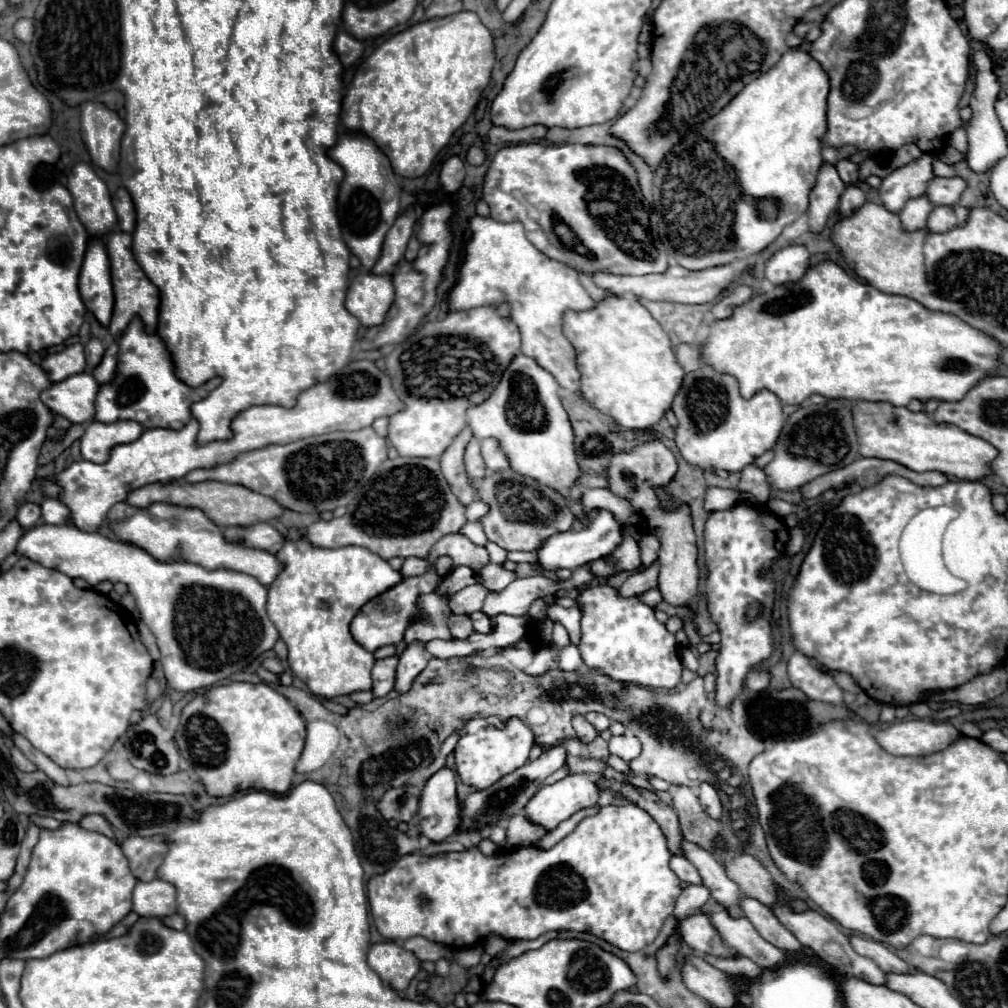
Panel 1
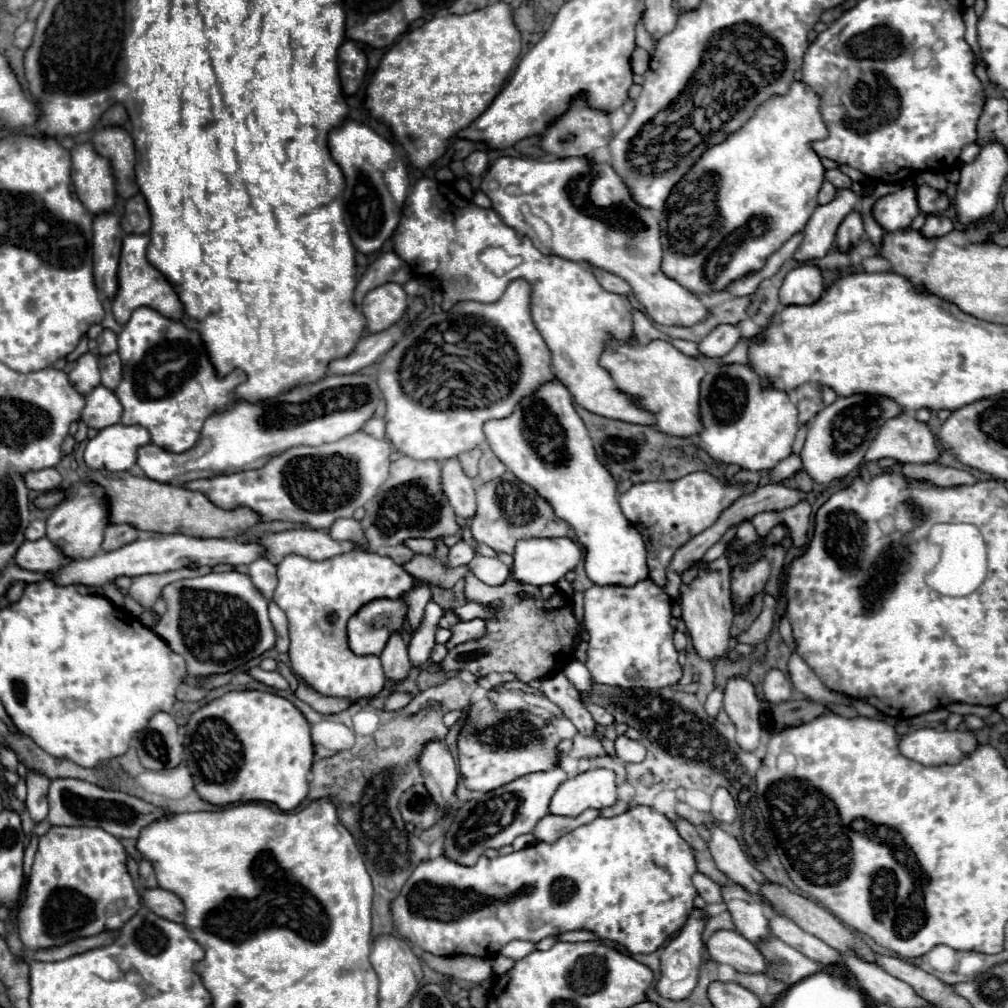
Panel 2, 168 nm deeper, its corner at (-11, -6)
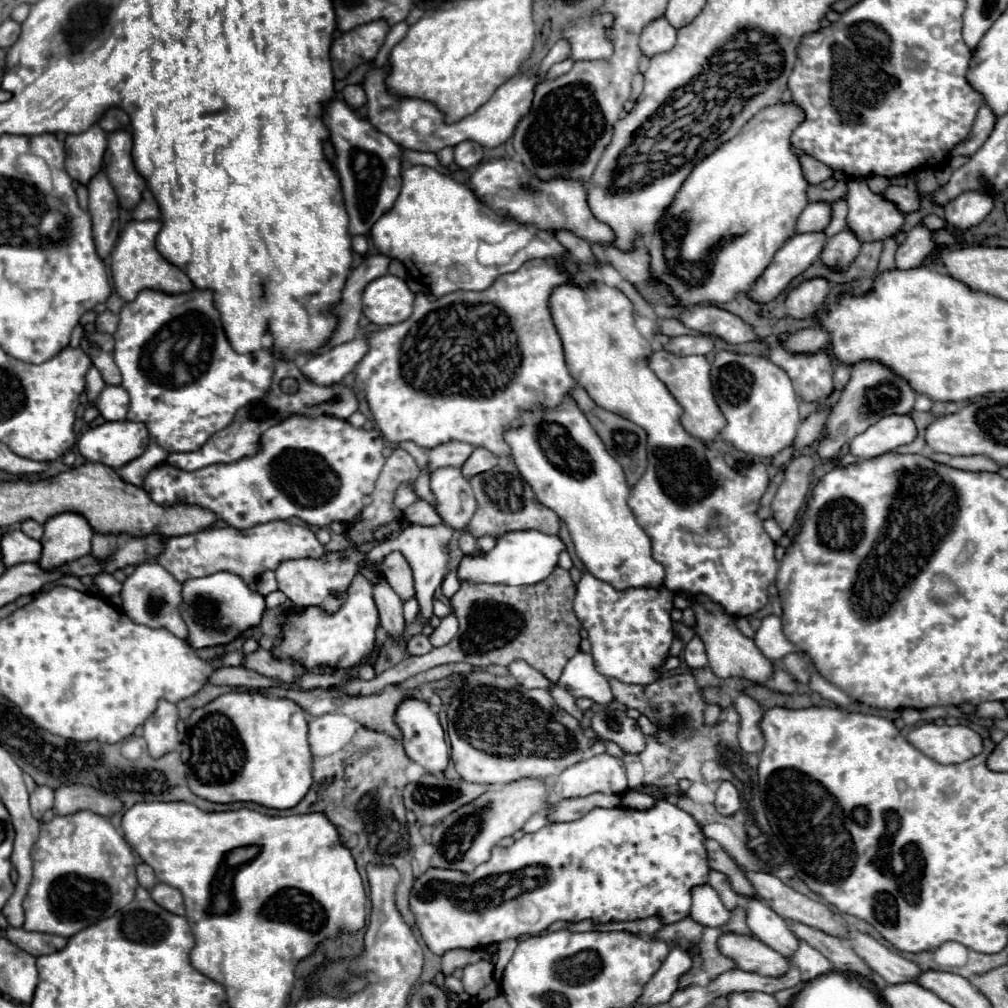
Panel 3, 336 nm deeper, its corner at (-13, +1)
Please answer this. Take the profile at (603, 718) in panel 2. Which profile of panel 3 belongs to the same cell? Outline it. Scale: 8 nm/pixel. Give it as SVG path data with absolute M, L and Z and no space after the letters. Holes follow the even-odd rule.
M579 651L563 669L563 675L557 681L559 687L565 687L573 697L587 697L603 707L613 701L609 681L597 673L593 657Z

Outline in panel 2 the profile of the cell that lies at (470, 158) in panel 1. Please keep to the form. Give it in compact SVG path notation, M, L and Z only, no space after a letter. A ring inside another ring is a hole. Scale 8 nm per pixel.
M473 150L465 160L465 172L471 176L483 176L487 172L487 154L483 150Z

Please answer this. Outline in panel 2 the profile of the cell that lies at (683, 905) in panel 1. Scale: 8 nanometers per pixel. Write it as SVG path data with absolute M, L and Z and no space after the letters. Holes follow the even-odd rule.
M693 910L689 920L685 922L685 926L679 930L679 934L675 938L671 938L671 942L663 948L661 954L661 978L655 986L655 990L659 992L659 996L669 998L669 1000L685 1000L693 988L697 986L697 976L699 976L699 968L701 968L701 950L703 950L703 942L701 942L701 932L705 928L705 910Z

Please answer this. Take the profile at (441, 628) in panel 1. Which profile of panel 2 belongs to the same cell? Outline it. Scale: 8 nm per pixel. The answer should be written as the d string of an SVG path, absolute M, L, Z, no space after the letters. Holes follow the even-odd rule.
M417 586L417 588L411 588L409 592L405 592L401 596L401 600L407 604L407 622L411 626L411 630L417 630L419 628L419 622L423 618L423 610L425 610L425 604L431 600L431 592L427 586Z

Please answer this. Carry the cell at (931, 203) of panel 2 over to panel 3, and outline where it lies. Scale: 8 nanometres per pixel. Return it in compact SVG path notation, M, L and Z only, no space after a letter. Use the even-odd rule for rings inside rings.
M891 185L887 191L885 191L885 197L889 201L893 201L903 213L913 213L921 207L921 199L923 195L917 191L917 187L911 187L911 185L905 185L905 187L897 187L897 185Z

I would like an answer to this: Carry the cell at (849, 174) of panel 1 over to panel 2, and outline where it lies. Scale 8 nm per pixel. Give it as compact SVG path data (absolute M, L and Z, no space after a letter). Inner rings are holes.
M833 168L833 170L825 170L825 180L829 180L837 190L841 188L849 188L851 186L851 178L845 176L841 170Z

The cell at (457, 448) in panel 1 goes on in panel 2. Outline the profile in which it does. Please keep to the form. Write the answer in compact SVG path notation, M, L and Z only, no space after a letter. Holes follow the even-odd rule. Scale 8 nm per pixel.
M447 460L441 470L441 490L445 492L453 512L459 518L471 518L475 514L475 486L463 472L457 460Z

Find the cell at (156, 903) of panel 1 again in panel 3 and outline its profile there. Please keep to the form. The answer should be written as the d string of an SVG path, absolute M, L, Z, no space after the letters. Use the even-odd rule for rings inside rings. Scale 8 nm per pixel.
M157 883L153 889L151 889L151 897L153 901L167 909L169 913L175 913L175 915L185 915L185 907L183 907L183 895L179 893L179 889L167 885L167 883Z

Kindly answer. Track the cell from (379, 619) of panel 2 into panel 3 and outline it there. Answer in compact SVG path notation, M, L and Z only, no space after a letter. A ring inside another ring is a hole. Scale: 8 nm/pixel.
M359 575L351 583L349 597L347 597L347 601L341 605L341 609L337 613L327 615L319 607L307 607L303 611L291 613L289 619L285 621L283 639L273 649L273 653L279 659L299 659L307 669L319 669L321 665L329 665L333 669L345 669L345 667L357 665L365 655L369 655L373 651L373 647L375 647L375 629L377 627L379 627L379 613L377 613L377 605L375 605L375 599L373 599L373 585L363 575Z

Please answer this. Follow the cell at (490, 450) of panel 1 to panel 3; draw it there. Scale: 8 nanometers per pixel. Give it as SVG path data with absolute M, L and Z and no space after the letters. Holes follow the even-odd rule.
M477 447L477 449L473 451L473 455L465 461L465 465L461 467L461 471L463 471L463 475L465 475L467 479L471 479L471 477L475 477L475 475L479 475L479 473L485 473L485 471L493 469L497 463L499 463L499 457L497 457L497 455L493 455L489 449Z

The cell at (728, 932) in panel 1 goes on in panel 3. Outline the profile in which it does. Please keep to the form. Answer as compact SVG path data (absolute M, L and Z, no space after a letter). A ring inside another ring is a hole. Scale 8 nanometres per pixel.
M799 941L799 947L789 957L789 963L795 965L801 971L801 979L803 981L811 981L817 975L833 971L833 965L817 949L813 949L811 945L807 945L805 941Z

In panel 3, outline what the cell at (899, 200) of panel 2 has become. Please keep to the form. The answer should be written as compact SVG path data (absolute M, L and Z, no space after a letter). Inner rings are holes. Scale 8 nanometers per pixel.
M853 177L847 181L847 185L847 223L849 229L855 229L855 233L859 233L863 241L881 241L889 235L895 235L903 227L905 213L899 211L893 201L873 193L867 187L865 179Z

